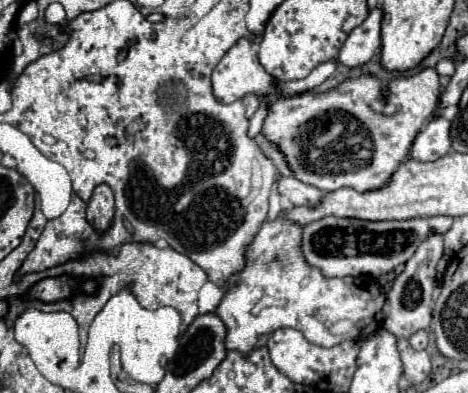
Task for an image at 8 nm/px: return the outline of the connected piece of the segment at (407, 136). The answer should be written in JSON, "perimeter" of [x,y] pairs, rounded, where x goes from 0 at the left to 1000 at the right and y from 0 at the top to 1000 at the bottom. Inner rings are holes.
{"perimeter":[[[528,94],[511,99],[455,176],[455,242],[472,262],[498,262],[528,242],[549,242],[558,262],[571,262],[571,298],[562,313],[562,349],[583,364],[613,405],[626,450],[652,471],[669,471],[690,491],[720,486],[724,476],[750,476],[759,486],[793,486],[818,476],[853,415],[870,399],[887,344],[900,336],[934,272],[934,252],[942,242],[938,191],[929,176],[908,170],[882,191],[853,191],[827,211],[797,191],[771,191],[759,201],[737,201],[716,226],[694,237],[643,237],[626,247],[605,247],[583,206],[583,196],[558,170],[549,150],[549,130],[541,125]]]}

